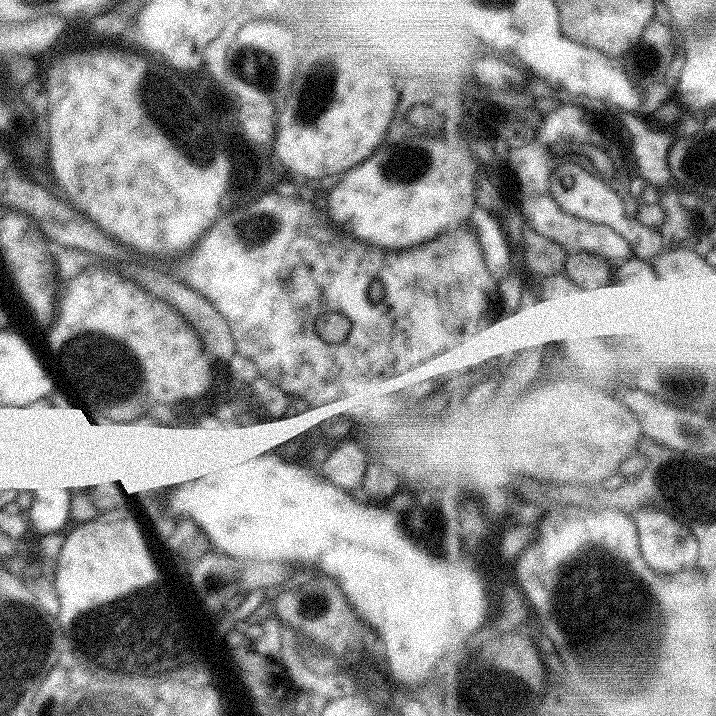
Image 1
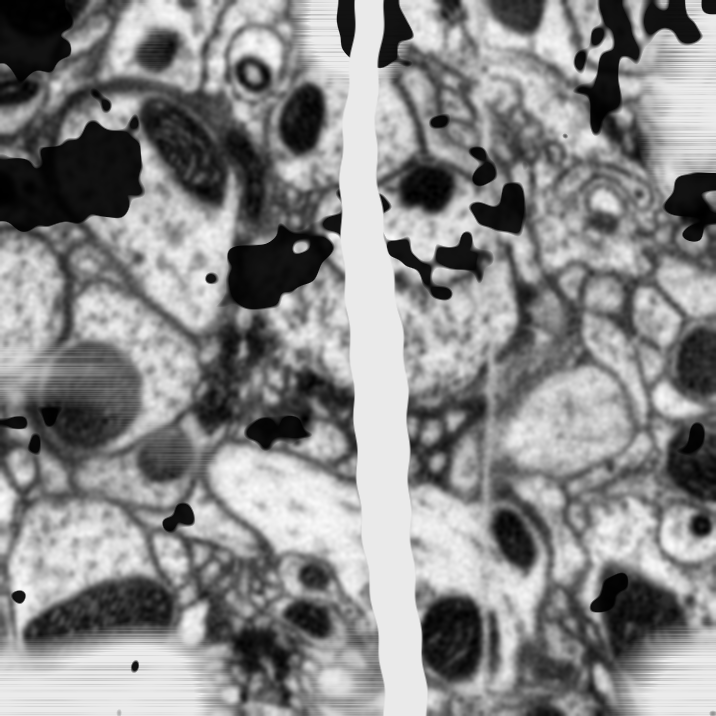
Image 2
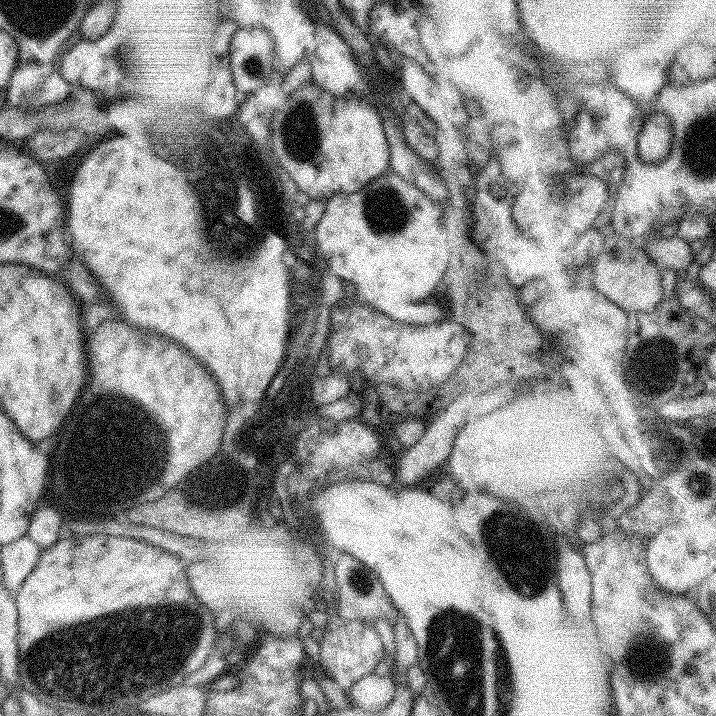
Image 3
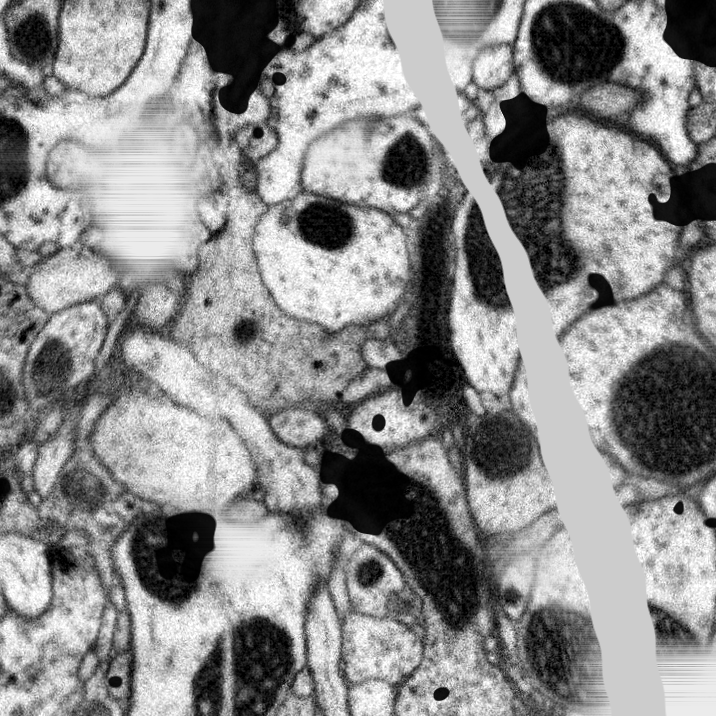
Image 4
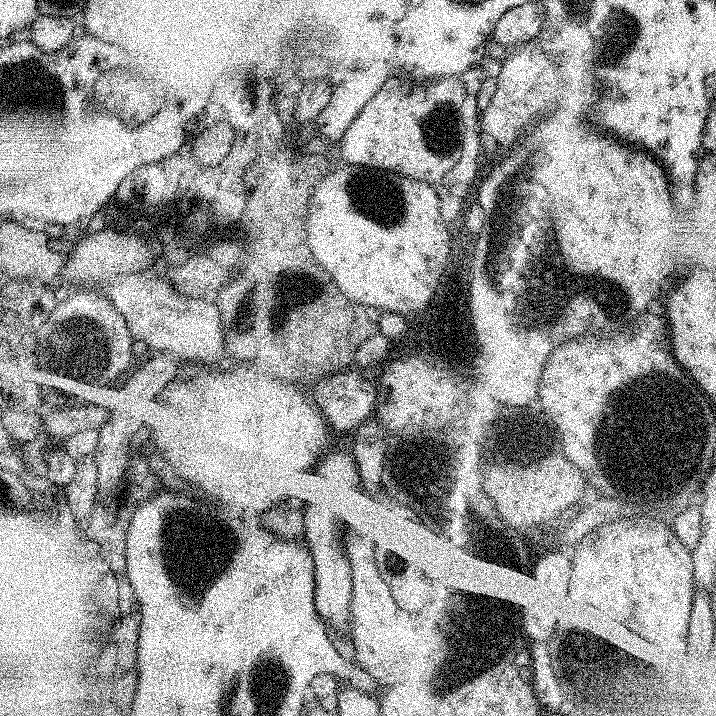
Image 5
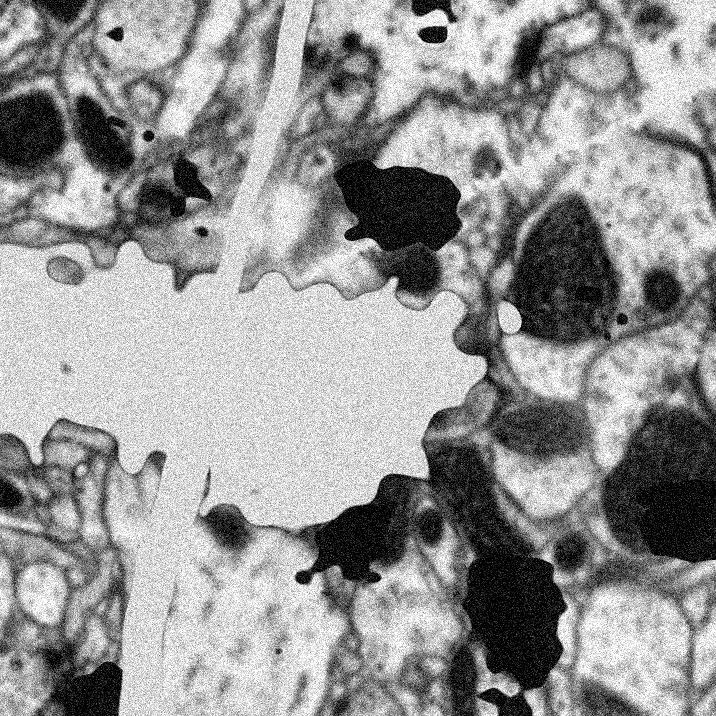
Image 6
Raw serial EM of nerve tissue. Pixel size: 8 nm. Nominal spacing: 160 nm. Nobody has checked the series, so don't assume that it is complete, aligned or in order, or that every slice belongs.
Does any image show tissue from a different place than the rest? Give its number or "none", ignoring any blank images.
none

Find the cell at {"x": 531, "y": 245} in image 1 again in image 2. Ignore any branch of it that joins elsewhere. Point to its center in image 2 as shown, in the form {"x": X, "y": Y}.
{"x": 570, "y": 283}

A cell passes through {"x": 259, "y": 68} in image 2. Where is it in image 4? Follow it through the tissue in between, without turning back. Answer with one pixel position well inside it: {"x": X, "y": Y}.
{"x": 492, "y": 68}

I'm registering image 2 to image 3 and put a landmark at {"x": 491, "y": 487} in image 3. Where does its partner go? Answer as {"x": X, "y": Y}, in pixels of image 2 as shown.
{"x": 506, "y": 484}

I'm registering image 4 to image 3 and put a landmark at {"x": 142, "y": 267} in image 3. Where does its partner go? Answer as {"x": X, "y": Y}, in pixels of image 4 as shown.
{"x": 608, "y": 240}

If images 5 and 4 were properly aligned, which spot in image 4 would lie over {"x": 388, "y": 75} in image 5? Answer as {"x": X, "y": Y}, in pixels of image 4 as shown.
{"x": 346, "y": 126}

